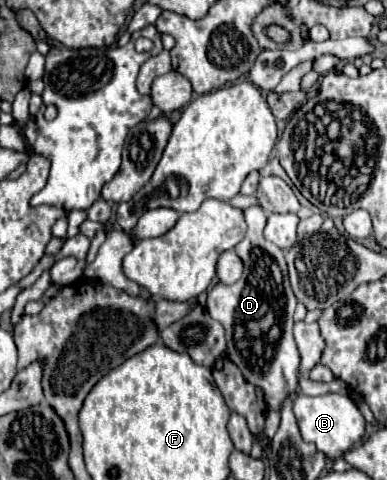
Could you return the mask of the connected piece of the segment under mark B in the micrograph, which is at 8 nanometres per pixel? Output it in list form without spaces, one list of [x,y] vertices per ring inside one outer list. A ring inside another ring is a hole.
[[[297,393],[293,397],[293,413],[297,417],[297,425],[301,429],[301,435],[307,443],[313,443],[319,451],[323,451],[329,459],[341,457],[345,451],[349,451],[353,445],[357,445],[365,435],[365,419],[351,397],[339,395],[339,393],[327,393],[309,397],[303,393]]]

